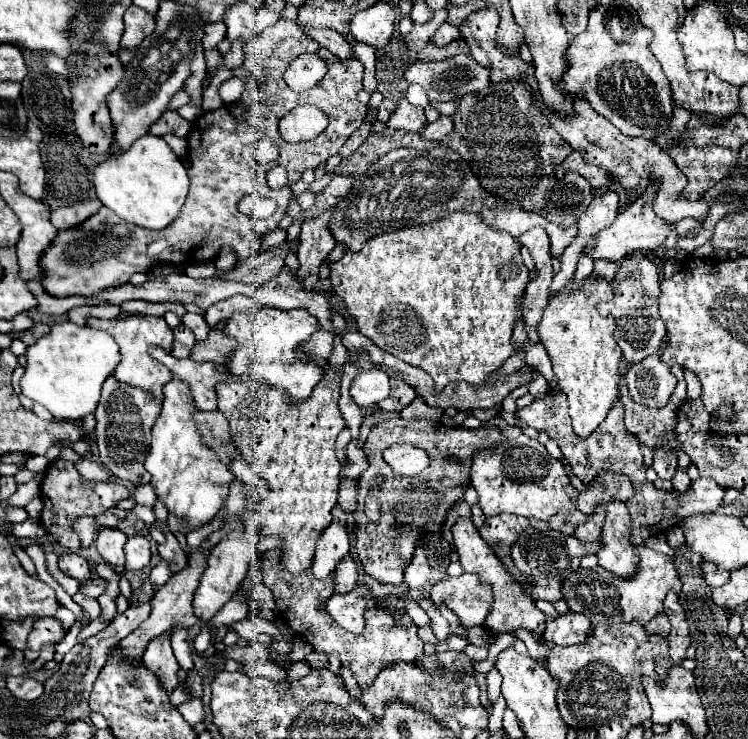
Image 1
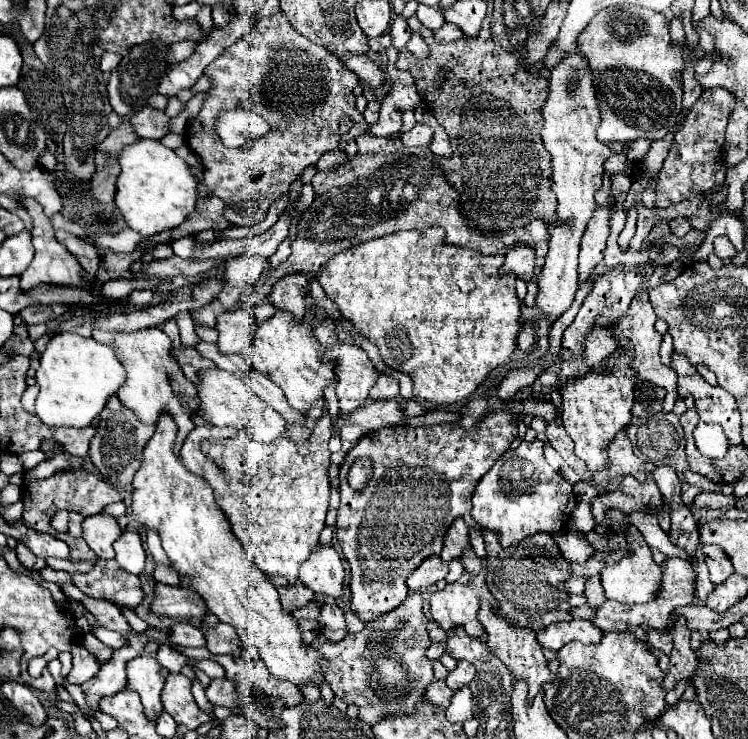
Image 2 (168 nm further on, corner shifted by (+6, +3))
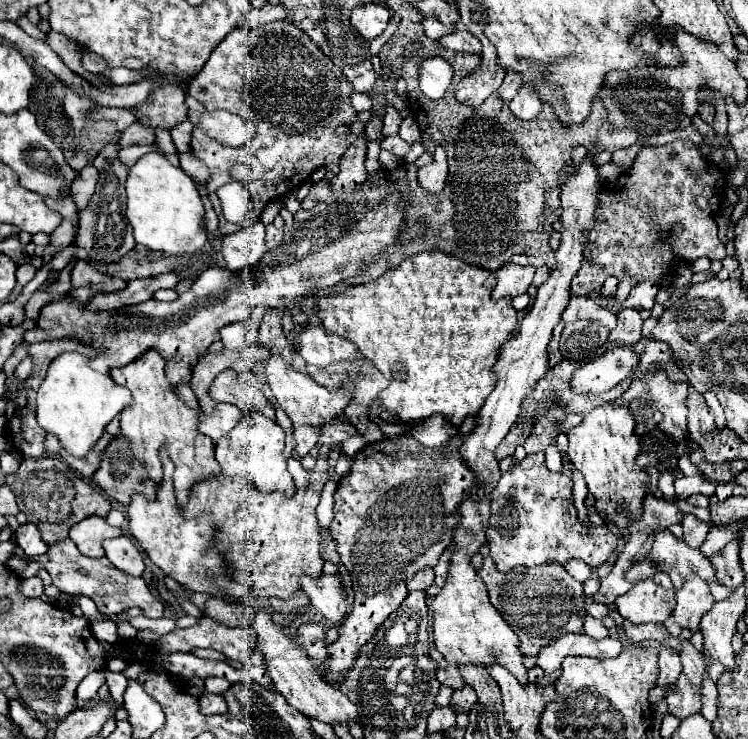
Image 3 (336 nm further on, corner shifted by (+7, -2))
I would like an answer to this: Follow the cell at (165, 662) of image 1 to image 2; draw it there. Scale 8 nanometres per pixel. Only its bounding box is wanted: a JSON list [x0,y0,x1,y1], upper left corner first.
[126,653,164,719]

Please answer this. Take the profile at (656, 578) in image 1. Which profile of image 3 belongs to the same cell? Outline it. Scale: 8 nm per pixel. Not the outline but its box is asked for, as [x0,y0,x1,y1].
[665,574,715,636]

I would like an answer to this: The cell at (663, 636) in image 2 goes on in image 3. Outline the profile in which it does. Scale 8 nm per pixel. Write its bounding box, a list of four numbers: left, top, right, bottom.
[657,648,681,686]

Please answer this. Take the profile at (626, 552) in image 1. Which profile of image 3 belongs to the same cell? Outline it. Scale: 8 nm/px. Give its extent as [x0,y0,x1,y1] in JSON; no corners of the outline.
[615,580,675,624]

